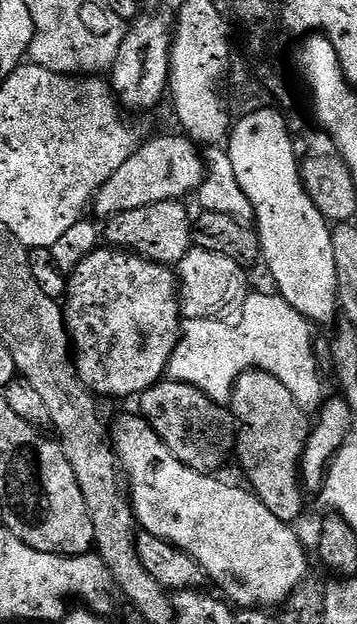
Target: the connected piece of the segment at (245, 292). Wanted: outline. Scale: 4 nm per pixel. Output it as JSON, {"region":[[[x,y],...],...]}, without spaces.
{"region":[[[192,247],[177,266],[179,278],[179,312],[187,321],[209,319],[226,321],[238,318],[249,296],[248,270],[217,251],[205,251]]]}

